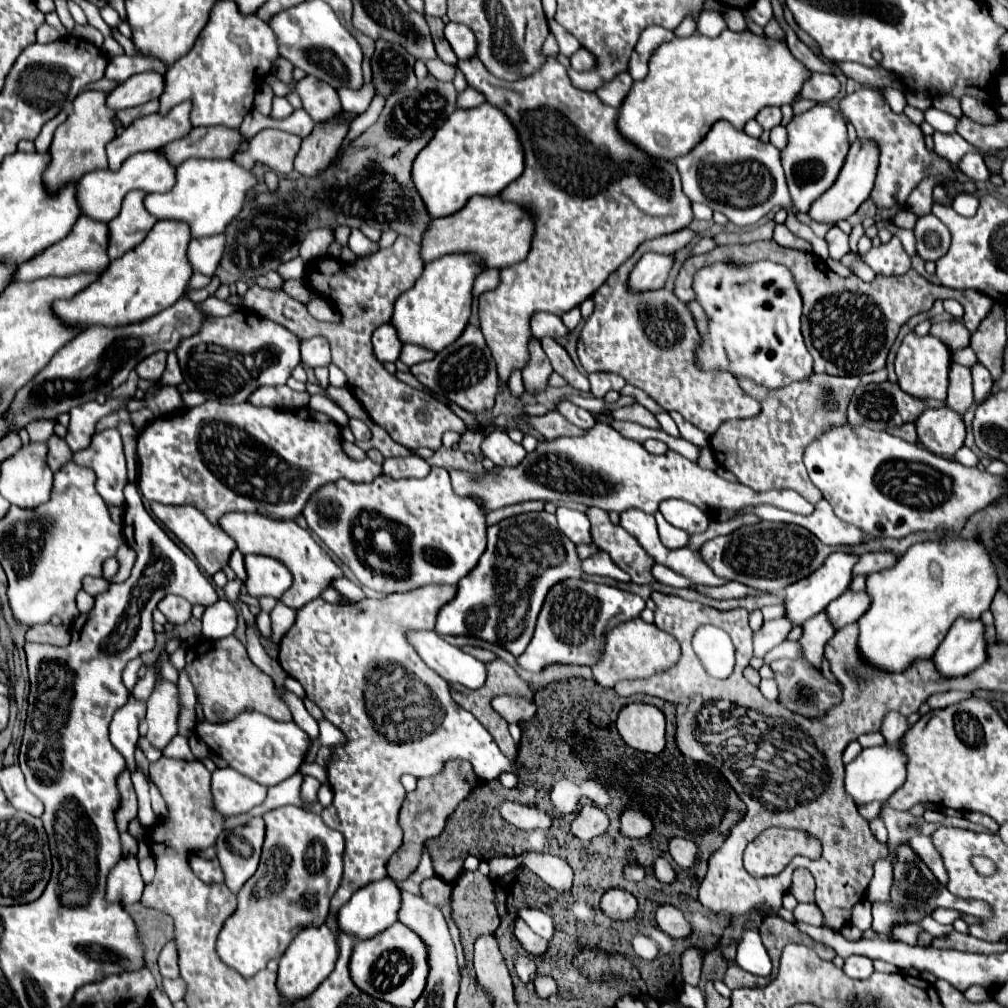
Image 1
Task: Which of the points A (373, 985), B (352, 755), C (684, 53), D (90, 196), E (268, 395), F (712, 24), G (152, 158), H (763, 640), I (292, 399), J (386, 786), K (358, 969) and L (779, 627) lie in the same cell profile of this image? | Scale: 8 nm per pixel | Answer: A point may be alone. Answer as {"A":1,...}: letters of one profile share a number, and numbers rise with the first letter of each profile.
{"A":1,"B":2,"C":3,"D":4,"E":5,"F":6,"G":4,"H":7,"I":5,"J":2,"K":1,"L":7}

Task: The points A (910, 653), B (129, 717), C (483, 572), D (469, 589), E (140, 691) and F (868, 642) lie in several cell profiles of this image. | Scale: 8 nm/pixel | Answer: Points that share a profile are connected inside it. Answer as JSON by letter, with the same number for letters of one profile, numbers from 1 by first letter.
{"A":1,"B":2,"C":3,"D":3,"E":4,"F":1}

